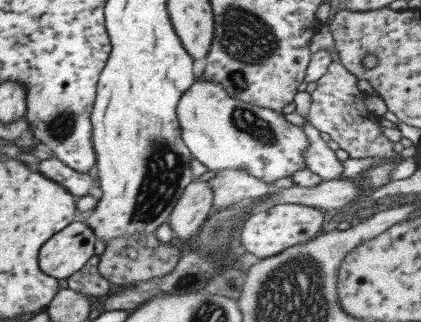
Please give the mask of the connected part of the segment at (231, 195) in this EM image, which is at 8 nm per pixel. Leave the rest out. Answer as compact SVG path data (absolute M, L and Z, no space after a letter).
M225 168L209 179L207 184L213 192L212 210L219 210L233 204L239 205L243 200L260 197L271 187L259 178L247 174L247 170L243 168Z

